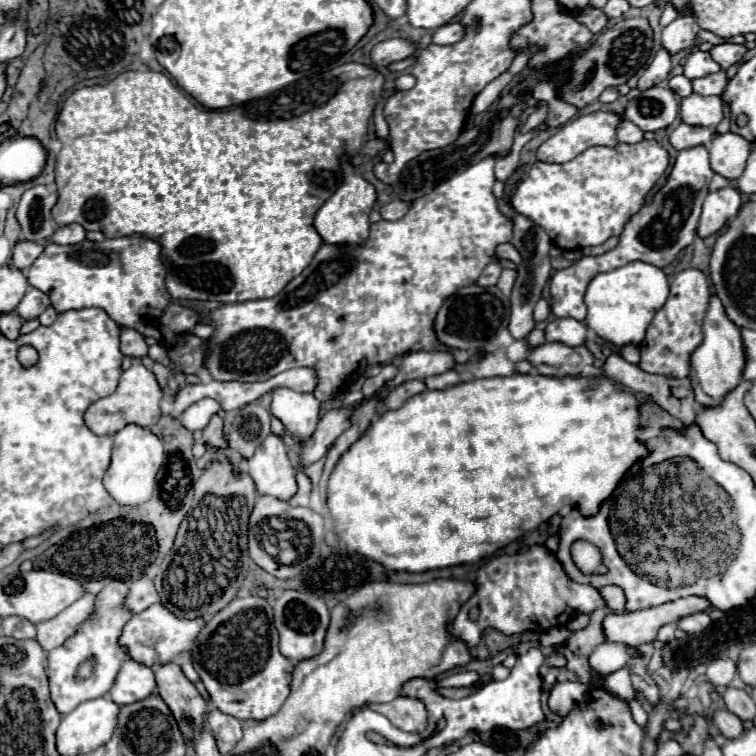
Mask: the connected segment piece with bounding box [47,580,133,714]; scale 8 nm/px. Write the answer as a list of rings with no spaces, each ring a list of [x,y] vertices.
[[[107,580],[103,590],[95,596],[93,614],[83,620],[73,636],[69,636],[59,648],[47,654],[47,678],[51,698],[61,714],[69,714],[83,700],[105,696],[115,684],[117,672],[127,658],[127,648],[119,644],[123,626],[129,622],[133,612],[125,606],[129,586],[121,580]]]

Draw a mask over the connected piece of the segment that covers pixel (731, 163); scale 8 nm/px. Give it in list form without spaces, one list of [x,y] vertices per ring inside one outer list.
[[[713,132],[707,144],[711,156],[713,172],[725,176],[727,180],[735,180],[745,170],[745,162],[749,158],[749,142],[735,132]]]

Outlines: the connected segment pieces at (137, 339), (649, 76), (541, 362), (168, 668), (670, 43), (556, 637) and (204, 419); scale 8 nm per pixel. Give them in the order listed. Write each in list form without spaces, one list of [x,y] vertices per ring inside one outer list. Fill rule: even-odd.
[[[121,328],[121,352],[125,356],[135,356],[135,358],[141,358],[141,356],[147,356],[147,344],[145,344],[145,338],[133,330],[133,328]]]
[[[665,48],[657,50],[653,62],[647,66],[647,70],[643,72],[643,76],[639,78],[639,86],[637,88],[639,90],[647,90],[647,88],[655,86],[657,82],[661,82],[661,80],[665,80],[669,76],[671,68],[673,68],[671,66],[671,54]]]
[[[559,342],[543,344],[529,350],[527,360],[537,368],[539,374],[557,374],[563,376],[581,376],[585,366],[593,364],[593,354],[585,346],[569,348]]]
[[[167,662],[155,670],[157,692],[171,708],[185,740],[195,740],[199,730],[203,728],[203,716],[207,712],[207,702],[197,692],[193,682],[189,682],[179,664]]]
[[[679,14],[671,24],[667,24],[663,28],[663,46],[667,46],[667,50],[671,50],[671,54],[685,50],[685,48],[693,46],[697,32],[699,32],[697,18],[691,14]]]
[[[554,627],[542,632],[539,643],[542,647],[559,646],[567,642],[570,632],[564,627]]]
[[[203,398],[195,404],[191,404],[183,416],[181,416],[181,424],[187,428],[187,430],[201,430],[205,428],[205,424],[209,422],[209,418],[213,414],[217,414],[221,410],[219,402],[215,402],[213,398]]]

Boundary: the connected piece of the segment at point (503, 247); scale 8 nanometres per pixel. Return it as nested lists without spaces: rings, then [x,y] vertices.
[[[499,244],[499,246],[497,246],[497,250],[495,250],[495,254],[497,254],[499,258],[513,260],[513,262],[519,266],[519,252],[517,252],[511,244]]]

